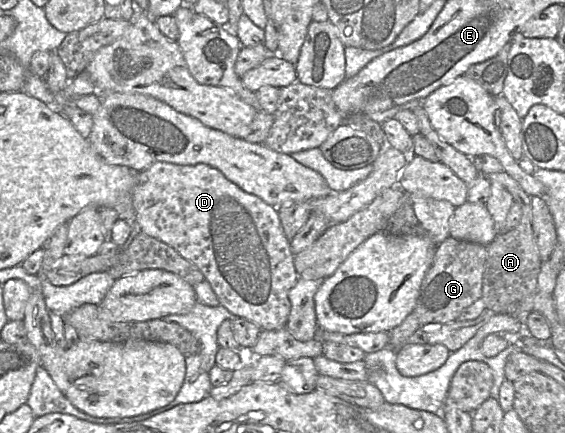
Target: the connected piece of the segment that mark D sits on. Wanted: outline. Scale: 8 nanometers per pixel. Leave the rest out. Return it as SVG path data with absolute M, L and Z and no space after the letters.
M155 162L140 171L132 192L135 212L133 225L174 248L194 264L211 285L220 305L236 317L255 323L261 330L286 327L290 313L289 291L299 275L294 266L290 240L284 234L277 207L243 191L218 169L204 163L180 165Z

